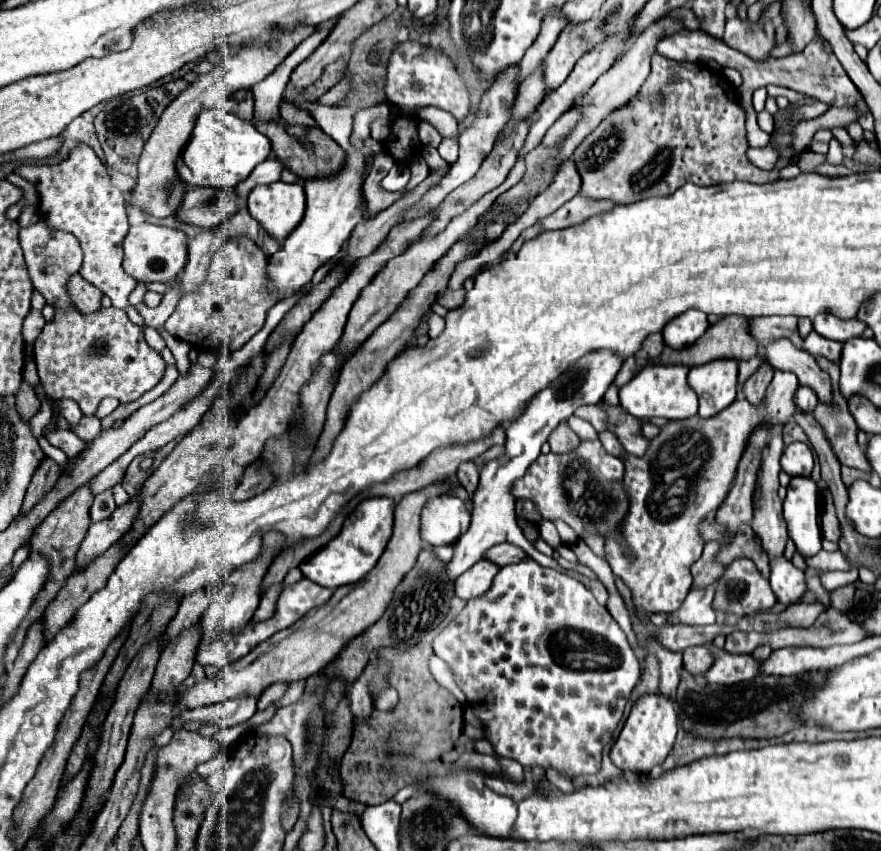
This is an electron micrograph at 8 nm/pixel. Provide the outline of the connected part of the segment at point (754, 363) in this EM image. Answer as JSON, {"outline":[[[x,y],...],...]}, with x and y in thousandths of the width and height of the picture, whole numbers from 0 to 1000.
{"outline":[[[856,418],[849,424],[840,424],[838,427],[838,458],[840,458],[850,443],[856,439],[865,425],[862,418]]]}

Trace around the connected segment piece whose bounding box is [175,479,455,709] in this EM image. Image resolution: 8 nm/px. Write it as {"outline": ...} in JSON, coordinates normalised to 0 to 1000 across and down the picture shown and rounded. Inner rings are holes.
{"outline":[[[503,563],[503,565],[489,568],[476,577],[460,582],[448,596],[446,631],[437,650],[432,652],[432,659],[428,662],[428,666],[423,666],[412,683],[405,683],[405,687],[389,687],[380,692],[378,702],[369,711],[351,718],[346,725],[342,725],[337,732],[333,732],[323,741],[317,741],[303,753],[294,756],[285,767],[280,767],[271,777],[251,786],[244,798],[233,798],[224,803],[221,807],[212,810],[210,814],[205,817],[201,814],[199,826],[208,826],[212,833],[221,833],[230,828],[253,826],[276,814],[296,817],[301,807],[314,800],[348,798],[358,793],[362,786],[367,786],[371,779],[383,774],[383,770],[392,763],[396,753],[401,753],[401,749],[407,749],[410,744],[414,744],[414,739],[419,739],[419,734],[423,734],[423,730],[432,725],[432,720],[437,718],[437,711],[446,702],[446,692],[453,687],[455,678],[460,678],[460,673],[471,664],[480,645],[480,636],[476,631],[478,598],[485,593],[485,589],[494,584],[516,582],[514,575],[516,575],[514,568]]]}

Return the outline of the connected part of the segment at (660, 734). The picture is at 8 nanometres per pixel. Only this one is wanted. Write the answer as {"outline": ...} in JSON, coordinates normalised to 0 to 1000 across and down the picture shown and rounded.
{"outline":[[[753,814],[730,817],[719,826],[716,838],[714,838],[700,871],[696,873],[696,878],[691,882],[691,890],[705,906],[737,908],[743,899],[750,899],[755,894],[755,890],[764,880],[768,859],[771,859],[771,852],[768,852],[768,838],[766,838],[764,821]]]}

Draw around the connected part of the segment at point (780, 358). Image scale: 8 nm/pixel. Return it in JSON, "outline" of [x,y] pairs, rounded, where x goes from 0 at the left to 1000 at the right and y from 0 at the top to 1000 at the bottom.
{"outline":[[[880,398],[864,408],[868,422],[884,436],[905,438],[909,452],[918,452],[927,459],[930,471],[943,471],[943,448],[941,441],[930,434],[925,422],[898,403],[898,398]]]}

